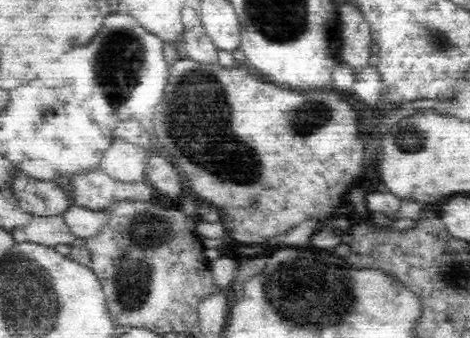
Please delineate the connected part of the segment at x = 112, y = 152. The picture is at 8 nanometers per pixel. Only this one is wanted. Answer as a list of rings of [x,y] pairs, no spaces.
[[[114,137],[108,148],[104,148],[100,163],[112,179],[140,181],[145,179],[150,154],[150,150],[142,145]]]

